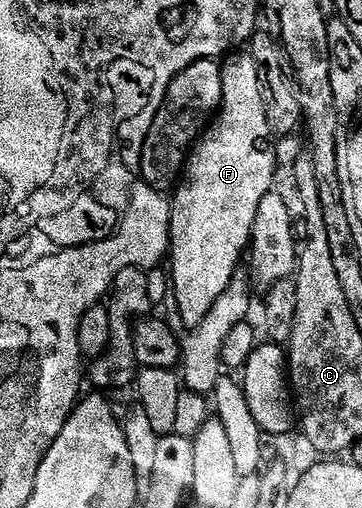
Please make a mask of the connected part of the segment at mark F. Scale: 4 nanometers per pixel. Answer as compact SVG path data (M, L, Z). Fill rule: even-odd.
M238 51L233 55L227 56L221 62L222 66L222 103L220 112L213 118L212 124L203 132L200 140L195 144L190 151L190 156L186 163L184 176L181 178L180 184L173 190L172 204L170 207L170 239L168 242L168 265L170 261L170 273L174 276L174 301L178 304L178 317L184 324L189 327L198 326L201 320L211 310L216 299L224 293L225 288L228 287L230 280L239 272L238 264L243 264L244 254L249 250L250 238L254 236L254 224L256 223L256 211L260 207L260 203L264 199L266 193L271 192L272 185L270 180L274 177L274 168L278 165L278 157L274 154L274 145L272 134L270 131L270 124L268 123L268 97L264 92L264 82L256 59L249 51Z

